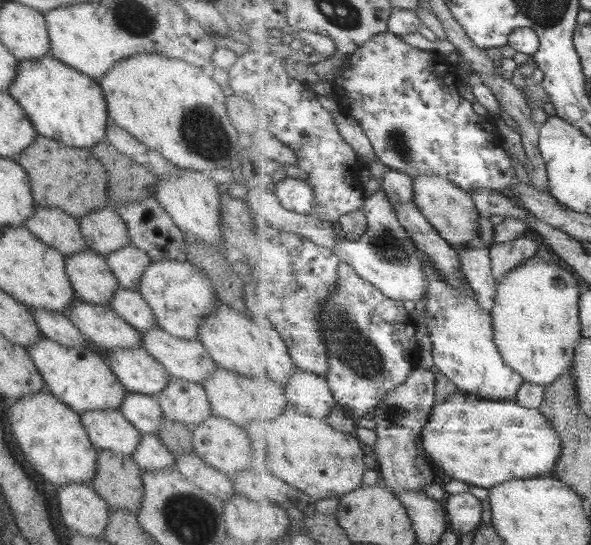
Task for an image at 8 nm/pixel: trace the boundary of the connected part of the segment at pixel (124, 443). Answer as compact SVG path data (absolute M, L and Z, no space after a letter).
M118 409L83 411L79 413L79 419L89 441L96 448L131 456L141 439L141 432Z

